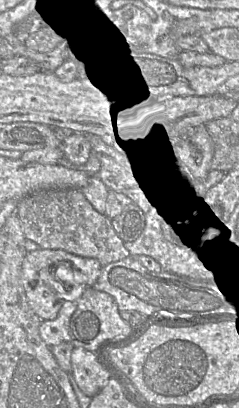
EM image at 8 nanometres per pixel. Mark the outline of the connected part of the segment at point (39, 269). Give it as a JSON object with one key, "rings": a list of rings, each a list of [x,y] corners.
{"rings":[[[38,249],[27,253],[22,264],[22,284],[29,305],[42,320],[54,320],[66,301],[75,301],[100,276],[101,263],[61,249]]]}

